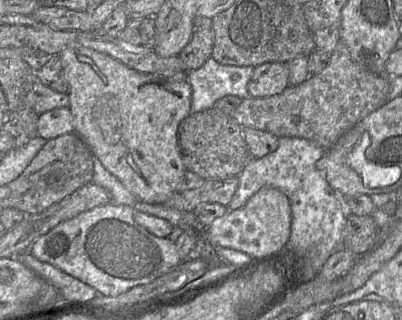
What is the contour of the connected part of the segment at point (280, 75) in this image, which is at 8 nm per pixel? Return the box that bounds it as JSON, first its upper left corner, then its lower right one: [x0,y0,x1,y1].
[247,62,289,98]

